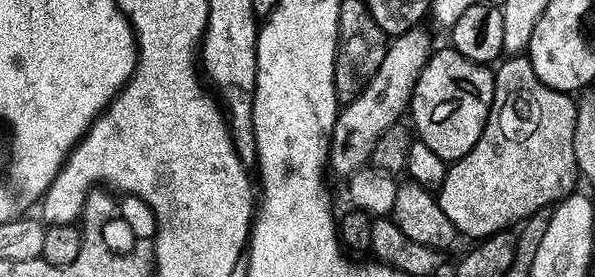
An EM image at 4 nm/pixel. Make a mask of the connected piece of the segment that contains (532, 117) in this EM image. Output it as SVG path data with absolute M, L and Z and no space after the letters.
M511 55L498 62L494 70L496 104L491 107L481 139L460 161L450 162L444 179L437 186L437 200L441 211L449 215L456 234L471 239L491 237L518 226L535 216L538 209L554 206L564 195L576 188L577 166L575 164L575 110L577 101L570 92L547 87L531 66L527 55Z

